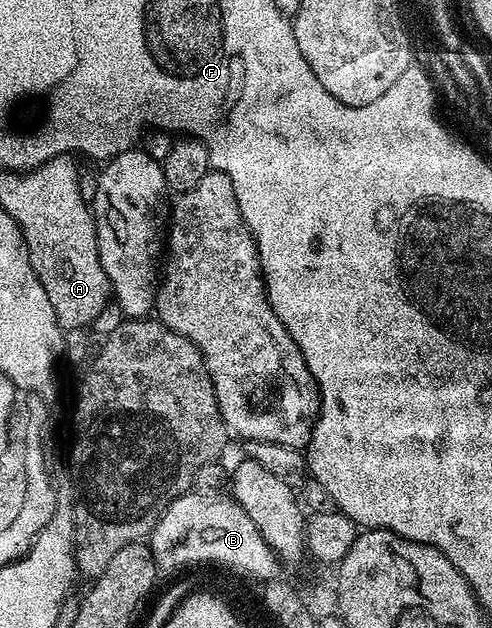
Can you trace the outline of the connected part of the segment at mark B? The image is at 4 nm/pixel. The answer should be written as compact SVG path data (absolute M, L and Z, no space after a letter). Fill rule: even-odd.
M189 491L174 498L157 519L150 534L150 544L156 562L163 562L170 571L176 571L179 565L192 565L195 561L213 561L216 565L229 565L237 569L236 573L245 578L266 582L273 580L279 574L276 572L282 568L280 558L266 543L266 539L262 539L250 515L246 515L239 503L224 491Z

